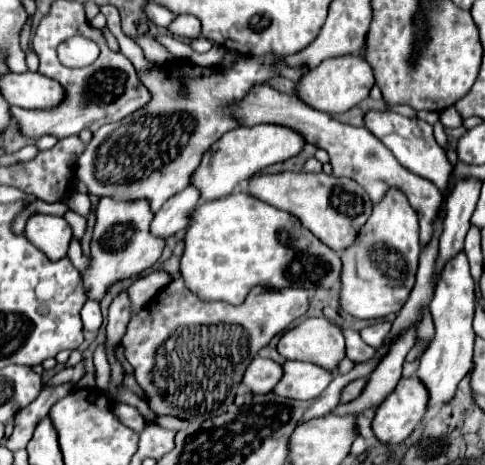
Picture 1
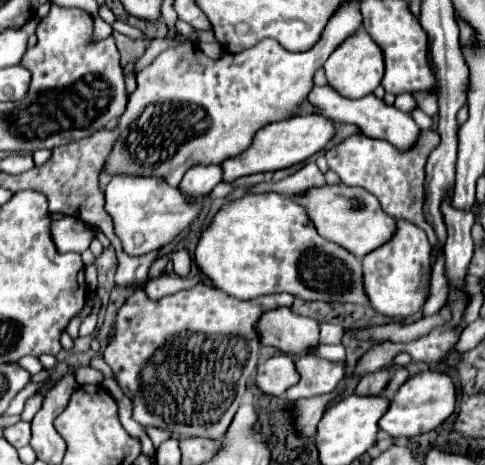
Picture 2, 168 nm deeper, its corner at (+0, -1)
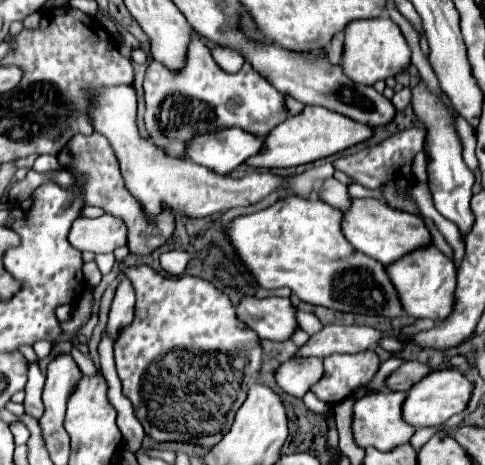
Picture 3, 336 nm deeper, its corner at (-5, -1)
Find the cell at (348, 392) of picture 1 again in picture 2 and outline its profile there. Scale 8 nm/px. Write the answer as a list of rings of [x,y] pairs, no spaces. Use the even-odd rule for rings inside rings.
[[[378,370],[378,372],[372,372],[372,374],[366,374],[358,388],[356,388],[356,394],[362,394],[362,396],[378,396],[384,392],[384,388],[388,386],[390,382],[390,370]]]

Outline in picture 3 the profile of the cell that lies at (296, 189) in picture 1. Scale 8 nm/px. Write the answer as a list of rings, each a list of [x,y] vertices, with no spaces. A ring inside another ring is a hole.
[[[351,198],[351,206],[343,210],[343,222],[341,222],[345,238],[351,242],[351,246],[359,252],[365,252],[369,258],[391,264],[393,260],[413,252],[415,248],[431,244],[429,230],[425,228],[423,220],[415,214],[395,210],[387,206],[383,200],[377,198]]]

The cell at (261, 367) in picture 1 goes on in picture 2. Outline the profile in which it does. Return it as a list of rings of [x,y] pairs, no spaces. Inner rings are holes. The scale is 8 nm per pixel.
[[[286,354],[266,360],[258,368],[258,378],[256,378],[258,388],[270,396],[282,396],[290,386],[298,384],[298,380],[300,374],[294,366],[294,360]]]

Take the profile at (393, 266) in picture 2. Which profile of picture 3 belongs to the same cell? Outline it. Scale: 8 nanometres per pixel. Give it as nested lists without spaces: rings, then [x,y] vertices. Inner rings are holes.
[[[433,244],[427,248],[419,248],[413,254],[405,256],[403,260],[395,260],[395,264],[385,266],[391,284],[397,290],[397,296],[403,304],[405,314],[413,318],[431,318],[431,320],[443,320],[451,312],[453,304],[453,290],[455,290],[455,276],[457,268],[453,260],[449,260],[445,254],[441,254]]]

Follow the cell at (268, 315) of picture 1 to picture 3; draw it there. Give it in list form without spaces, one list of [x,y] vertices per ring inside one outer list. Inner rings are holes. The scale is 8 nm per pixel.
[[[147,266],[123,268],[131,280],[137,302],[135,318],[115,342],[115,366],[123,384],[123,394],[133,402],[135,416],[145,432],[157,442],[193,442],[215,446],[231,428],[237,408],[247,396],[251,374],[261,368],[261,340],[237,320],[237,312],[229,296],[211,282],[195,276],[169,278],[153,272]]]

